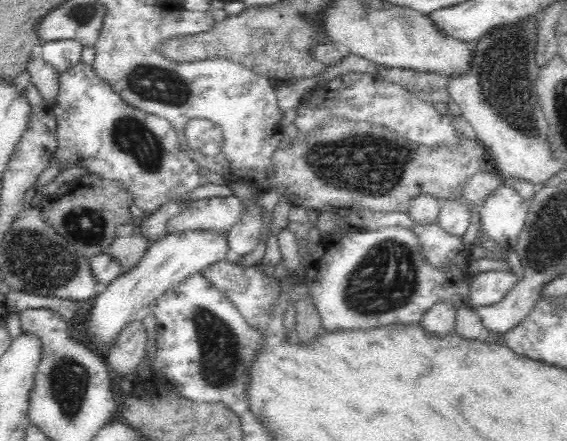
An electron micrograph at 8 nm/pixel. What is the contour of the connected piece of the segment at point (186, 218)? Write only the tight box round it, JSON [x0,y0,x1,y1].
[166,196,242,232]

